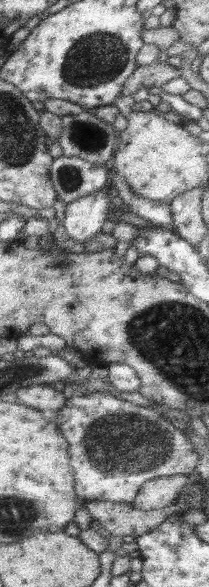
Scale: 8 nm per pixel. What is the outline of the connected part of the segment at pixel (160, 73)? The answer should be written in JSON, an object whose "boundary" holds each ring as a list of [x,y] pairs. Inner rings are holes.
{"boundary":[[[166,62],[139,66],[135,74],[124,85],[121,95],[131,96],[144,88],[162,88],[172,79],[176,79],[176,77],[182,77],[182,70],[178,67],[172,67],[172,65],[168,65]]]}

